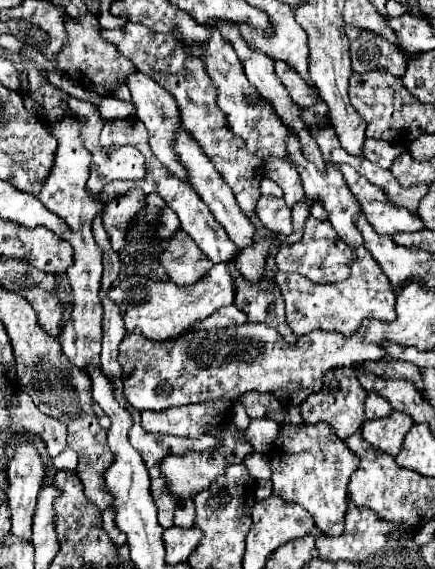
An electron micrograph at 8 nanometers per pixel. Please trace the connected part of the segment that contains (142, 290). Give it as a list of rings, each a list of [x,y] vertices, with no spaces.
[[[215,264],[203,278],[189,286],[177,286],[173,282],[153,282],[143,276],[133,276],[121,280],[115,288],[111,288],[109,298],[121,304],[121,314],[125,320],[127,332],[139,330],[149,340],[169,340],[177,338],[185,330],[193,326],[193,322],[205,320],[213,312],[223,306],[235,302],[235,286],[229,264]]]

